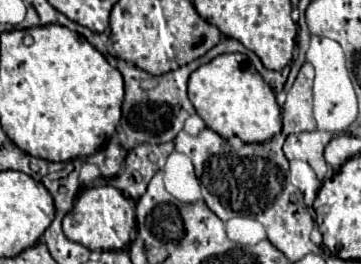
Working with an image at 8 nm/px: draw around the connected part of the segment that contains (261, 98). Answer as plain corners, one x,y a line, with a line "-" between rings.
223,53
211,59
209,63
197,67
189,77
187,91
189,91
189,99
195,111
203,117
205,125
225,139
237,135
245,143
263,143
281,131
281,107
275,101
275,93
273,89
269,89
269,85
263,81
257,69
253,69
251,61
243,53

